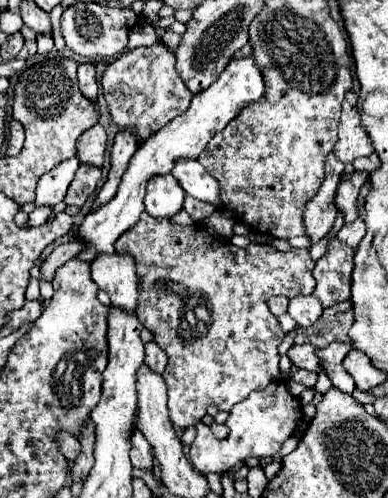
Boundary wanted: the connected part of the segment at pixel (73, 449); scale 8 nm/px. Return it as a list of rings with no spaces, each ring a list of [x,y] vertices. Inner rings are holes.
[[[61,432],[61,436],[57,436],[57,444],[61,444],[61,452],[65,458],[77,460],[79,444],[77,444],[75,436],[69,436],[69,432]]]

